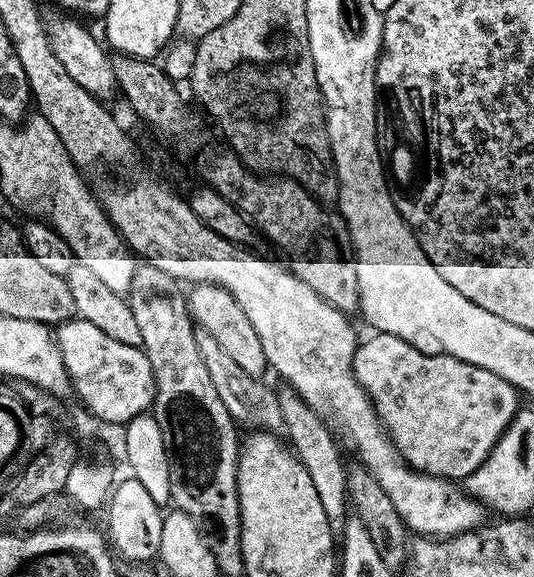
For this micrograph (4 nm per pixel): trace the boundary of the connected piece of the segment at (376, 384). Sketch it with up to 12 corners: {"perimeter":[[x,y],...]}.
{"perimeter":[[369,334],[358,385],[415,471],[467,479],[518,410],[488,369]]}

